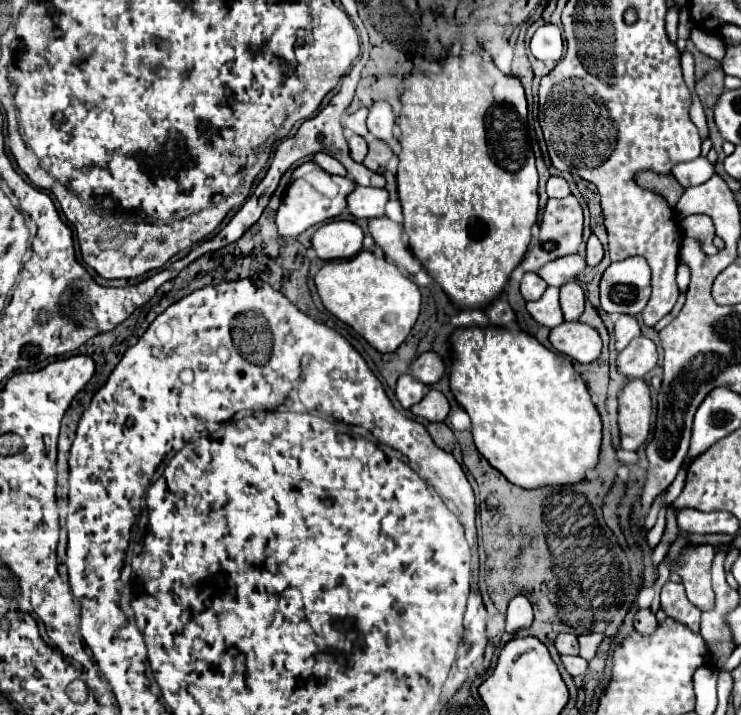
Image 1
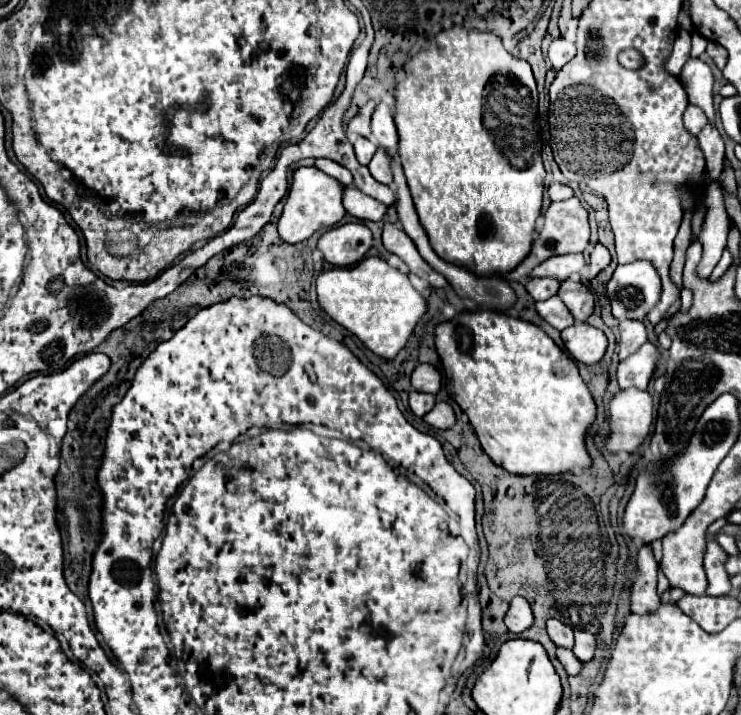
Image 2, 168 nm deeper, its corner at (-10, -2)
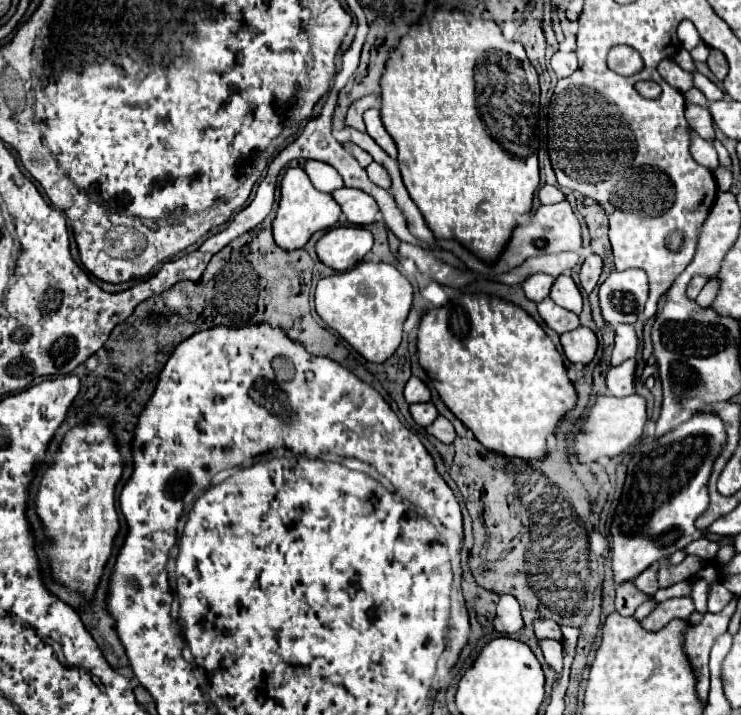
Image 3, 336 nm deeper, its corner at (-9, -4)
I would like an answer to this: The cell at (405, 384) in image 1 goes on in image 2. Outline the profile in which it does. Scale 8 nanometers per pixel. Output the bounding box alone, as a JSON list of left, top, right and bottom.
[409,390,435,416]

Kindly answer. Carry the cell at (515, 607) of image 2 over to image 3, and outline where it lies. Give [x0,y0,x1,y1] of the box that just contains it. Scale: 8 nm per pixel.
[494,594,522,634]

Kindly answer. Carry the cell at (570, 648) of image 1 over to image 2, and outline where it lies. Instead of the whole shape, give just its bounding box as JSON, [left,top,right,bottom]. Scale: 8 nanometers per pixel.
[547,620,575,650]

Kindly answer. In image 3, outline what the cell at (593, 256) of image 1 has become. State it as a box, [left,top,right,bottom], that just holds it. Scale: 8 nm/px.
[578,254,602,294]

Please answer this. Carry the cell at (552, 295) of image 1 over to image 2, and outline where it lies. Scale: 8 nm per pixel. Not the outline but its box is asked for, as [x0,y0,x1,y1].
[535,296,575,330]

